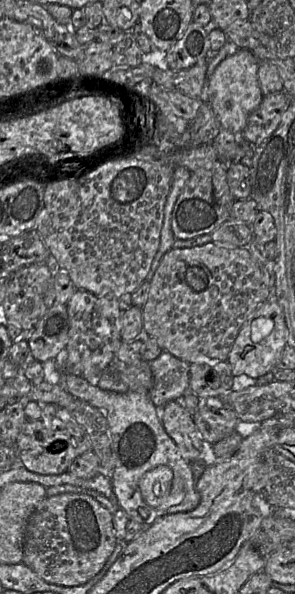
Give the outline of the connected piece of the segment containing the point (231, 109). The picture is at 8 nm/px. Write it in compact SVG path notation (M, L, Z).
M238 49L220 62L209 81L205 76L200 99L203 103L209 103L221 128L233 135L240 136L248 117L259 107L264 97L258 80L258 69L259 61L254 54L247 49Z

